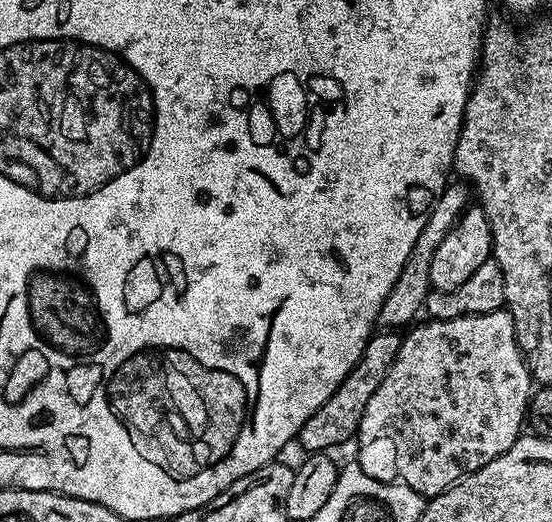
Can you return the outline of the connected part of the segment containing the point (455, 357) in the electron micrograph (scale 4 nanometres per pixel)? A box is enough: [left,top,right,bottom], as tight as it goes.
[356,308,532,500]

